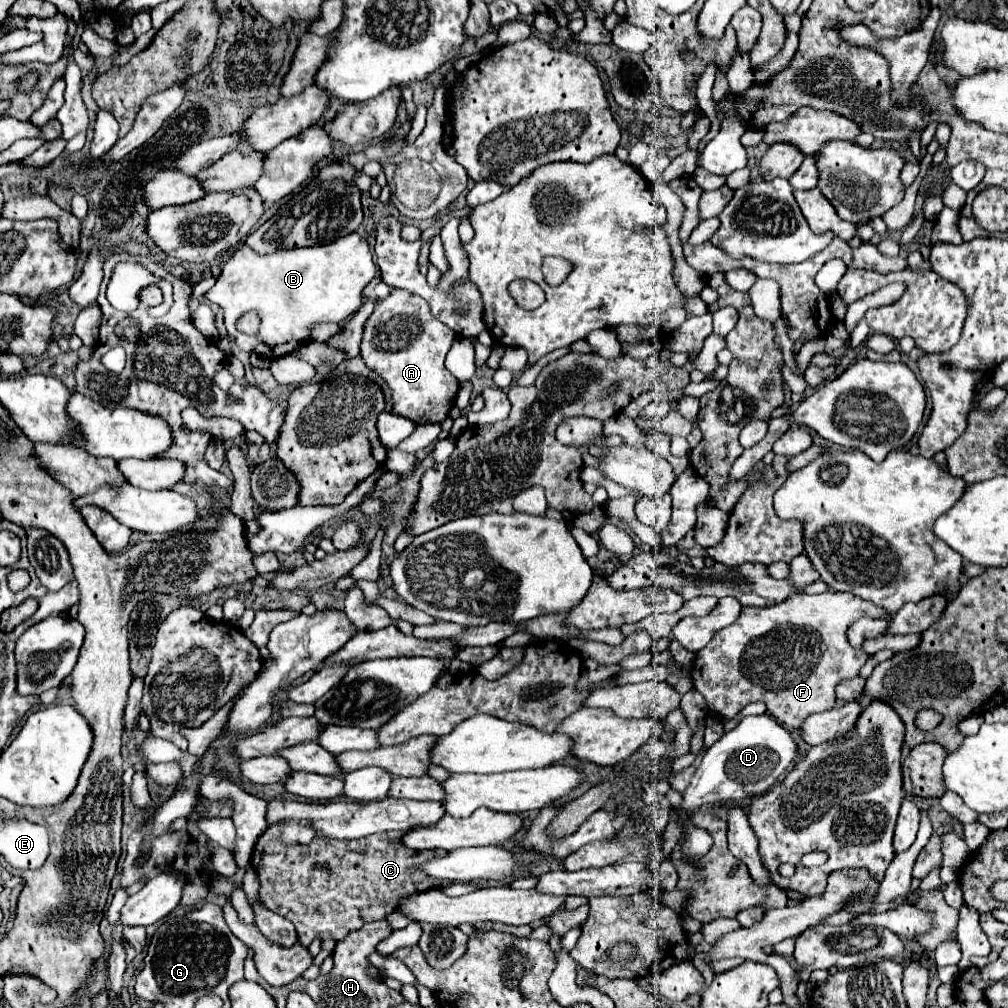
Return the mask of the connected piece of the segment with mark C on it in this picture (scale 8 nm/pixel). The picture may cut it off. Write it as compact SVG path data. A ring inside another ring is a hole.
M273 824L269 826L261 838L259 848L255 846L253 852L253 868L259 870L259 882L261 882L261 900L279 916L285 916L289 922L293 922L299 942L309 946L313 938L321 940L343 940L351 930L361 928L365 922L381 920L391 914L401 898L407 898L415 892L425 892L429 888L445 888L453 882L439 880L433 876L427 876L419 866L425 862L431 862L435 858L447 856L443 850L419 850L413 852L407 848L403 840L403 832L381 832L359 840L313 840L311 844L283 844L281 842L281 826Z

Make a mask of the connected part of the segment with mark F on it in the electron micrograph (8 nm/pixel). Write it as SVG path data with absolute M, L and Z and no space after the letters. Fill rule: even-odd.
M823 592L817 596L809 594L793 594L785 602L769 606L769 608L743 608L741 616L719 630L713 640L697 652L691 680L693 688L701 692L709 704L709 710L731 720L735 718L747 704L763 702L767 712L785 724L785 728L795 730L803 726L807 716L823 710L831 710L835 706L835 686L843 680L851 680L859 674L859 668L849 666L849 648L847 648L847 630L859 618L891 618L883 608L861 600L851 592Z

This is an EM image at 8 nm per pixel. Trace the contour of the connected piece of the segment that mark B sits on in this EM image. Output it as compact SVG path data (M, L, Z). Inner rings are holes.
M357 232L323 246L281 250L269 256L257 256L241 244L221 266L217 282L205 296L223 308L227 332L241 350L263 358L277 358L309 342L307 328L311 324L343 322L357 312L363 302L361 292L375 272L377 266L373 264L369 244ZM247 310L257 310L261 314L257 336L241 334L235 328L235 320Z

